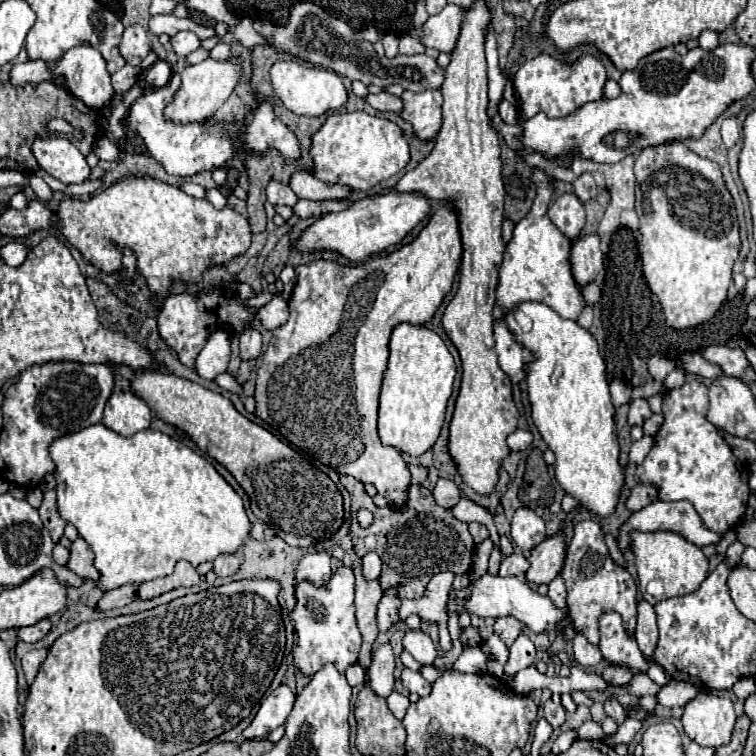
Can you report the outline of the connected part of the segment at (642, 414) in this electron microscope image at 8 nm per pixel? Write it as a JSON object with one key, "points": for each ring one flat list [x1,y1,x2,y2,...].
{"points":[[636,398,630,402,630,412,628,412,628,424,630,426,642,426,644,420,648,420,650,416,652,416,652,412,650,412,646,398]]}

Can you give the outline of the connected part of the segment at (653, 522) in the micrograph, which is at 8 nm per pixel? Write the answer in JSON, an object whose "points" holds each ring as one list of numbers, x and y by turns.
{"points":[[656,500,648,506,644,506,642,510,638,512,632,512,630,518,620,526,620,532,618,532,618,548,620,550,626,550,626,548,632,548,632,538,630,534,634,530,640,530,640,532,658,532,658,530,668,530,668,532,676,532,680,534,682,538,686,538,688,542,696,544,696,546,708,546,708,544,718,544,720,542,720,534,716,532,710,532,702,522,700,522,700,516,696,514,694,506,686,500,680,500,680,502,662,502,662,500]]}

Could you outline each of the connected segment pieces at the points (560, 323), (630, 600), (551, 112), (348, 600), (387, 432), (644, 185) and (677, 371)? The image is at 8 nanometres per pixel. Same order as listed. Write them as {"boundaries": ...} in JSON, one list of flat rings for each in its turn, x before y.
{"boundaries":[[[524,302,518,309,512,310,506,316,510,330,514,332,516,340,524,344,528,350,536,354,536,360,526,366,528,372,528,394,532,404,532,420,542,434,544,442,556,456,554,474,562,490,578,500,578,504,600,516,606,518,616,510,620,490,624,488,624,468,618,462,620,444,616,436,616,410,610,400,608,380,606,380,606,366,598,352,598,344,594,336,580,328,574,320,566,320,558,316,552,308,540,302]],[[582,520,574,526,574,536,568,546,566,564,562,568,562,580,566,584,568,592,568,610,574,620,574,626,580,634,586,636,588,642,598,644,598,616,602,612,618,612,624,618,626,630,632,634,636,628,636,582,634,578,618,566,618,572,614,560,610,558,610,552,604,544,604,534,598,522,594,520]],[[540,54,538,58,520,66,514,76,514,88,520,98,520,118,532,118,538,112,546,112,550,118,562,118,584,106,586,102,594,102,602,98,602,88,606,82,604,64,594,56,582,56,576,64,566,66,560,60,554,60,548,54]],[[342,566,322,588,312,588,312,584,308,582,298,584,292,620,298,632,294,662,300,672,312,676,326,662,334,662,340,672,346,672,346,668,356,664,358,660,358,626,354,618,354,572]],[[398,324,390,338,390,360,388,370,384,374,384,384,380,392,380,414,378,414,378,434,382,444,394,446,400,452,410,456,420,456,434,446,438,440,440,428,444,424,446,402,452,394,452,384,456,376,456,364,452,354,448,352,444,340,426,326,412,326,412,324]],[[672,140,654,148,644,148,634,166,636,174,636,212,640,218,640,256,642,272,658,298,668,326,676,330,694,328,710,320,722,302,732,284,732,266,740,254,740,236,736,208,730,192,722,180,720,166,712,160,700,158,690,152,680,140]],[[678,364,678,366,666,376,664,386,666,386,668,390,672,390,672,388,680,388,680,386,684,384,684,380,686,380,686,372,684,372,684,368]]]}

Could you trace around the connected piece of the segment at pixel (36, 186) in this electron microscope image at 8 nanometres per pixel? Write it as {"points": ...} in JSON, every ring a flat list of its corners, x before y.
{"points":[[30,174,30,188,34,190,34,194,36,194,42,202,50,202,50,200,52,200,52,188,50,188,40,176]]}

